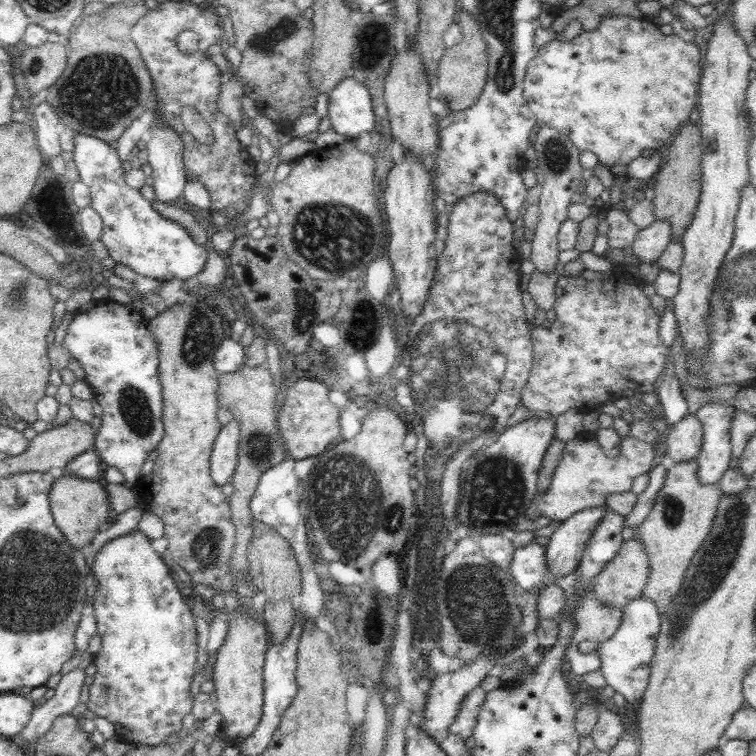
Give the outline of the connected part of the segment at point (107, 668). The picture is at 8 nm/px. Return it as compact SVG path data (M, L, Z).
M138 529L132 530L126 535L118 536L108 540L94 556L92 562L92 573L91 576L96 578L96 584L98 584L98 593L94 595L94 601L90 611L94 620L96 620L96 635L102 638L102 648L98 653L93 655L92 663L96 666L96 673L93 675L94 681L89 688L89 703L87 709L91 710L97 716L102 716L106 720L110 721L116 729L116 735L118 737L124 737L132 744L144 744L144 745L161 745L173 734L181 734L183 729L183 718L186 714L191 714L192 704L194 698L190 694L190 684L195 674L195 664L197 661L197 636L196 626L192 618L192 612L190 607L186 605L185 599L178 590L177 579L173 574L172 570L164 563L162 557L160 557L152 549L152 540L142 533Z

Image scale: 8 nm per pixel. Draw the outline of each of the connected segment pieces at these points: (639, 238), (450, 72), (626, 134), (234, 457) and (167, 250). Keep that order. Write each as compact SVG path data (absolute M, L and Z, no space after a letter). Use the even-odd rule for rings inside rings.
M657 218L648 226L640 229L632 244L632 254L640 264L653 264L671 242L672 226L668 221Z
M458 9L456 22L460 25L463 34L462 43L445 49L442 59L439 61L436 76L438 100L446 104L451 111L467 109L477 101L486 84L489 59L487 45L476 24L476 18L470 17L470 14L464 10Z
M617 15L604 18L596 29L586 31L570 40L561 42L555 38L542 46L528 63L526 74L523 80L523 96L536 115L539 125L548 125L564 134L574 143L578 150L590 150L598 157L599 164L611 167L616 164L627 165L634 159L641 159L641 152L645 148L665 148L679 128L684 125L698 100L702 63L704 62L700 50L694 43L686 43L681 36L676 34L666 35L662 33L651 19L636 19L629 16Z
M236 419L221 426L213 444L210 460L212 480L222 486L231 482L238 462L238 443L240 440L240 423Z
M74 134L74 150L73 151L73 160L77 167L77 170L80 175L80 180L88 186L91 196L90 207L92 207L100 216L103 222L103 231L101 236L101 242L104 244L106 251L108 252L108 257L114 260L117 264L124 264L128 268L132 269L138 275L142 275L144 277L155 279L156 281L171 281L174 279L182 280L182 281L193 281L193 279L199 275L205 273L205 265L208 257L208 249L209 246L198 245L194 240L193 236L182 227L178 223L174 222L172 219L168 219L164 217L164 215L158 213L154 207L152 207L152 203L148 201L144 196L140 193L140 189L133 189L126 181L124 181L124 174L127 169L126 162L122 162L120 157L118 157L118 151L116 151L115 146L108 144L108 142L104 142L104 140L100 140L100 138L93 137L90 134Z

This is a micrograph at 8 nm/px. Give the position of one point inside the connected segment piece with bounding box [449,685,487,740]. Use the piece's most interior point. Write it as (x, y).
(465, 722)

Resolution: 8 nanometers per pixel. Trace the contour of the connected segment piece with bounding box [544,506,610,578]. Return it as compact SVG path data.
M600 506L600 508L587 508L582 512L572 514L570 518L562 520L562 525L548 537L545 542L546 548L546 566L550 570L550 574L554 578L564 578L566 574L574 572L580 564L586 543L592 537L596 526L600 523L600 519L604 517L608 506Z

